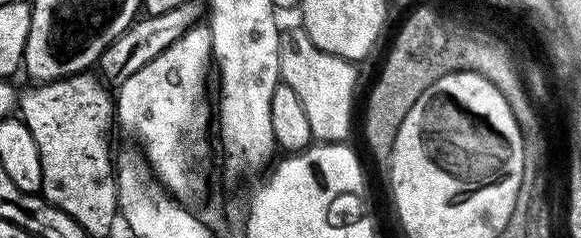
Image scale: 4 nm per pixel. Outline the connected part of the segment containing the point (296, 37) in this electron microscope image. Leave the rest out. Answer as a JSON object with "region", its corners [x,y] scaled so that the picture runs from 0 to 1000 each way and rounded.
{"region":[[[522,92],[496,97],[480,118],[482,185],[478,189],[478,290],[482,294],[482,340],[487,378],[506,391],[506,408],[513,408],[513,441],[520,441],[520,475],[527,475],[527,508],[534,508],[534,576],[539,605],[549,609],[558,626],[585,626],[594,613],[592,601],[599,584],[599,529],[608,529],[609,466],[606,483],[606,277],[608,269],[596,248],[583,248],[580,231],[561,223],[554,206],[547,206],[547,189],[540,189],[540,172],[534,172],[534,139],[525,122]]]}

